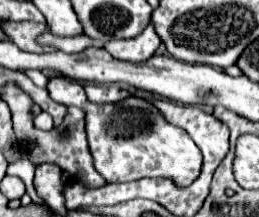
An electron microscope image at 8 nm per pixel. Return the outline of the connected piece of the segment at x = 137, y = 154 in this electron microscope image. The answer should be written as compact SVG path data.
M53 76L47 80L47 90L53 100L65 106L77 106L87 110L87 138L95 160L97 172L107 182L131 182L139 178L167 178L185 188L197 180L203 166L203 154L189 134L173 124L165 124L143 98L129 98L119 104L119 114L101 114L99 106L89 104L83 86L77 80L65 76Z

